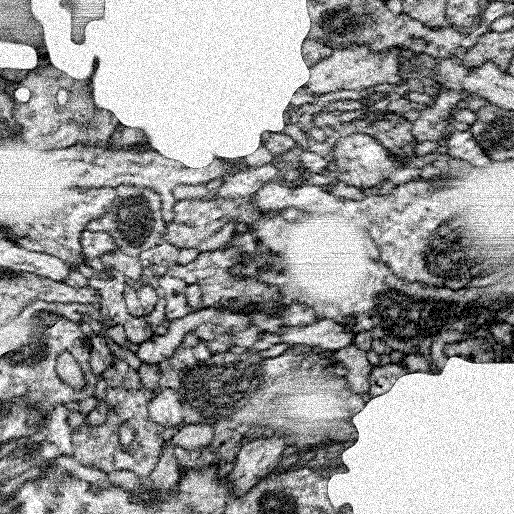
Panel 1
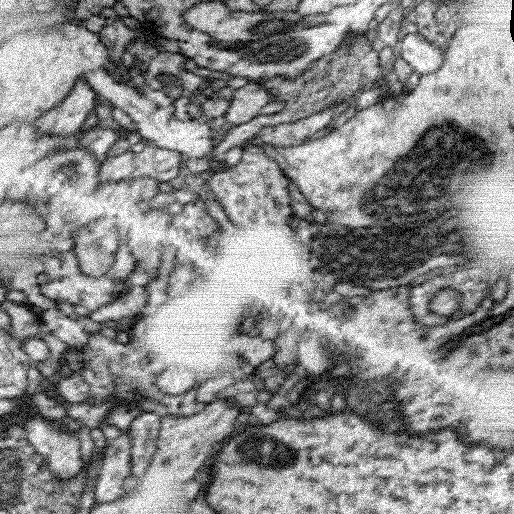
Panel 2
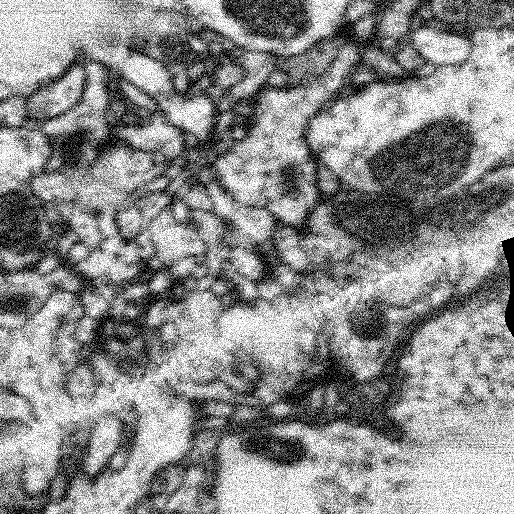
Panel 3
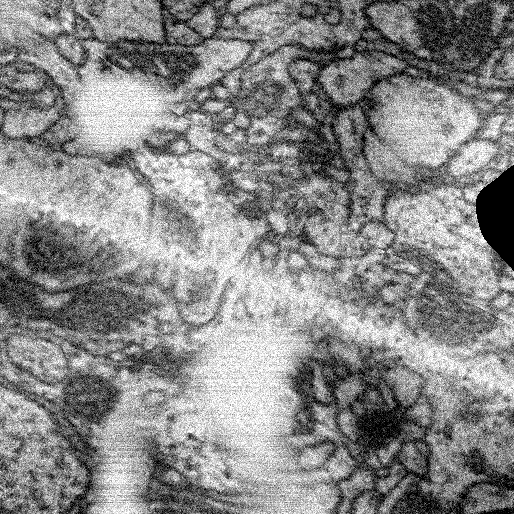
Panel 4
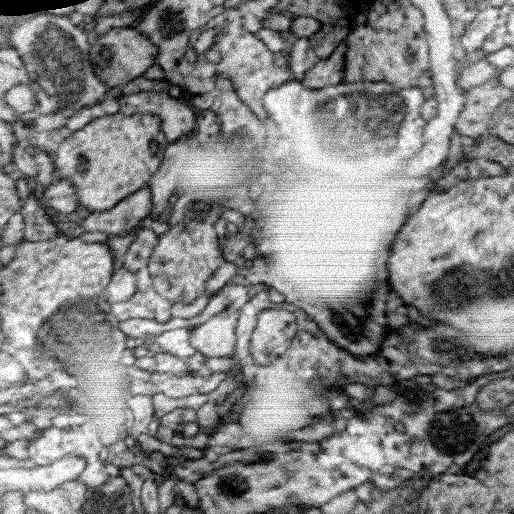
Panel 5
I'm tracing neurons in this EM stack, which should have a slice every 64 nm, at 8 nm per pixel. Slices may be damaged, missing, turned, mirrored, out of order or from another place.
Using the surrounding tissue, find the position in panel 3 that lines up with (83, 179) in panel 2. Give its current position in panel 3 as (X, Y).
(95, 146)

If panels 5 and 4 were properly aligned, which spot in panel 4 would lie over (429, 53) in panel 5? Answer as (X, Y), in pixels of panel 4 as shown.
(76, 1)

